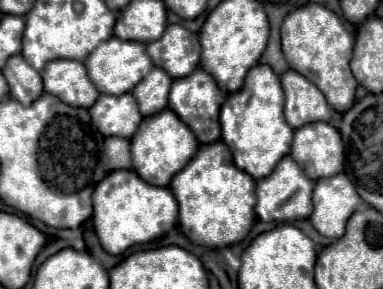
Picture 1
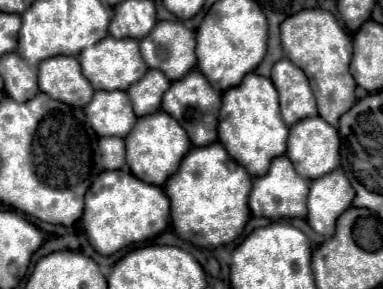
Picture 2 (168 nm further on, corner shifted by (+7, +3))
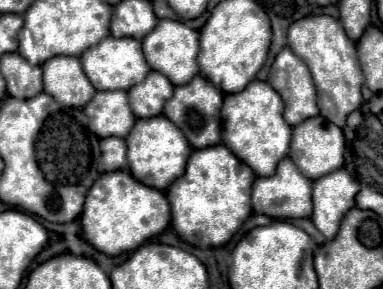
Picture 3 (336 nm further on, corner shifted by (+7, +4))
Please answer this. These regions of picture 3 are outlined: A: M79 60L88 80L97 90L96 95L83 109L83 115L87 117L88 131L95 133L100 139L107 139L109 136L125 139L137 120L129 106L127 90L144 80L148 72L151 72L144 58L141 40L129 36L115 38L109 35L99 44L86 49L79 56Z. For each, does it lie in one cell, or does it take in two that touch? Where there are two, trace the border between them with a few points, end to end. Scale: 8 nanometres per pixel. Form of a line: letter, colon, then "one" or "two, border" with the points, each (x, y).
A: two, border (97, 91), (113, 89), (123, 89), (126, 91)

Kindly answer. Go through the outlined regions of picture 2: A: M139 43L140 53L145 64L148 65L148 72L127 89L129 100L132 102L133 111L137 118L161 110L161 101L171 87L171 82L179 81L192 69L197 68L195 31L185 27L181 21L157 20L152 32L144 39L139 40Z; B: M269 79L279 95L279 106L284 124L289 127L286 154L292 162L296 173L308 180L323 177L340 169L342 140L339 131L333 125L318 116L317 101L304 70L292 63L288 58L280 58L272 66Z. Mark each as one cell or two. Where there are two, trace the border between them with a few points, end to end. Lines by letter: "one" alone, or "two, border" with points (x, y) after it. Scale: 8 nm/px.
A: two, border (148, 68), (157, 68), (170, 82)
B: two, border (317, 116), (306, 116), (289, 127)

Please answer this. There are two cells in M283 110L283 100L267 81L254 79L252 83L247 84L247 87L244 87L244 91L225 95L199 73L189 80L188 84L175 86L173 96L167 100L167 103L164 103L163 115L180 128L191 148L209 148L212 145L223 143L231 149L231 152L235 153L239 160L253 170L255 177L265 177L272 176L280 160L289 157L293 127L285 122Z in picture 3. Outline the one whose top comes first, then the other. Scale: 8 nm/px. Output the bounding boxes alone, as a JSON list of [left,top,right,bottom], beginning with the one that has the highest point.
[[163,73,225,148],[221,79,293,177]]

